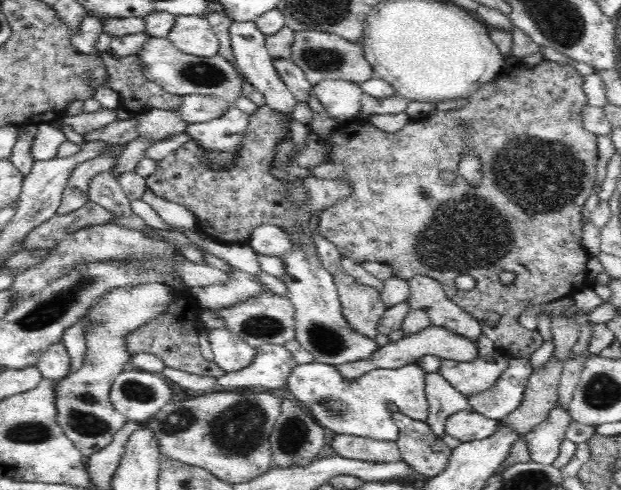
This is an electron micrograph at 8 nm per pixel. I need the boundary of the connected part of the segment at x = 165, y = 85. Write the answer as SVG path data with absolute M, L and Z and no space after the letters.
M150 36L149 41L145 41L145 45L141 47L137 55L142 62L143 76L168 93L181 97L194 94L209 95L219 97L229 104L235 104L235 101L243 97L244 77L221 54L214 57L196 57L182 53L168 37L161 39Z

